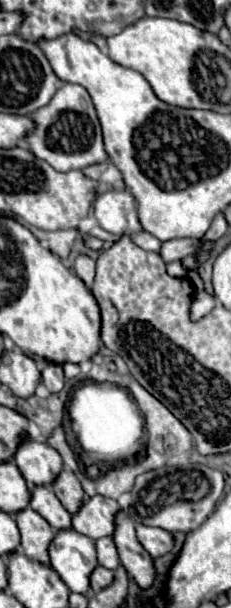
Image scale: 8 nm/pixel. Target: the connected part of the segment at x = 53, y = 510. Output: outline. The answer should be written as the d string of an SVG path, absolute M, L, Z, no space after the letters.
M34 488L30 508L36 510L54 530L66 530L72 526L72 516L50 488Z

